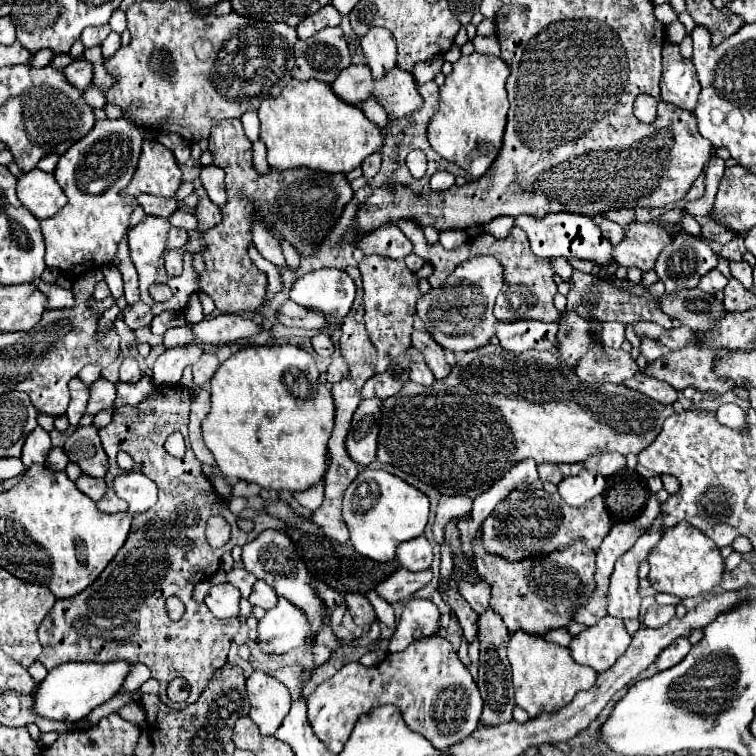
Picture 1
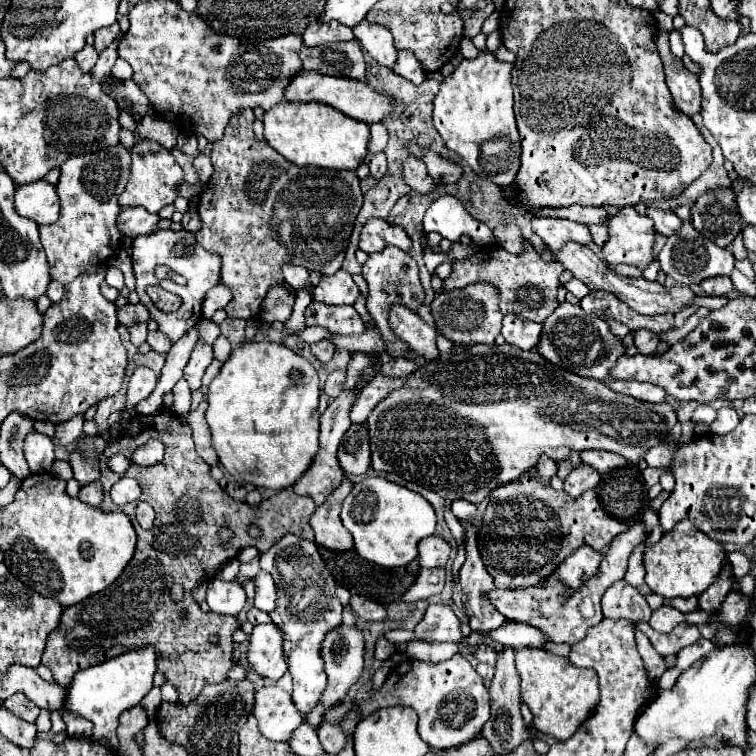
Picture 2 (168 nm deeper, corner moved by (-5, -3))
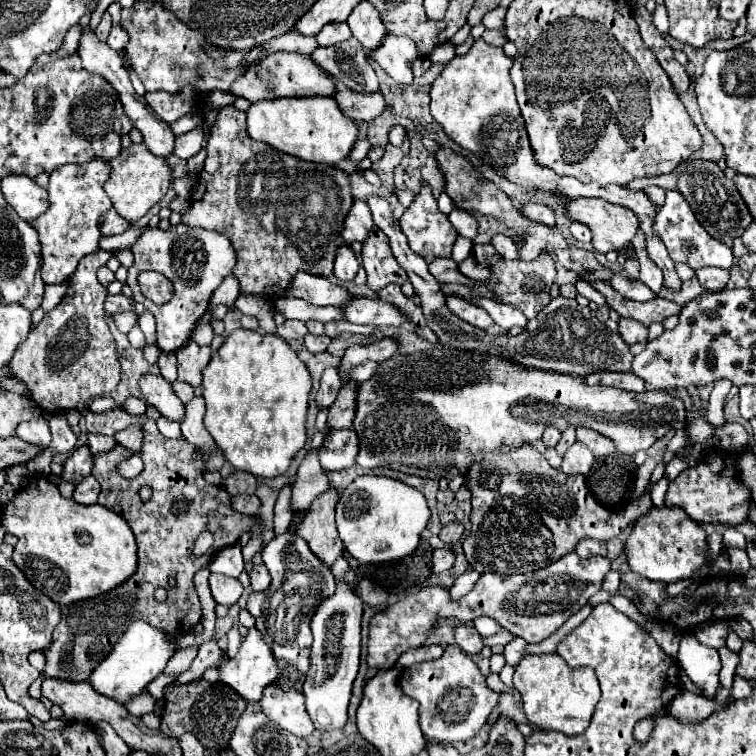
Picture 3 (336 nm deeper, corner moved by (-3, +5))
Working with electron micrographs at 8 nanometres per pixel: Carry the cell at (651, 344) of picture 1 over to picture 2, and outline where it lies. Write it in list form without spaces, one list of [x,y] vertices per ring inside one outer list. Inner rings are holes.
[[[635,330],[633,332],[633,344],[637,346],[639,354],[653,354],[657,350],[657,344],[659,344],[659,334],[651,332],[651,330]]]

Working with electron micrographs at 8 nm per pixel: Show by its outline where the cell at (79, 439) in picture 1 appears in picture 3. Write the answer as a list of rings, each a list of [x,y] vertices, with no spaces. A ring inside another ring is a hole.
[[[79,446],[73,450],[73,454],[67,458],[67,462],[63,464],[63,478],[71,480],[71,482],[81,482],[83,478],[87,478],[91,474],[93,468],[93,454],[89,450],[89,446]]]

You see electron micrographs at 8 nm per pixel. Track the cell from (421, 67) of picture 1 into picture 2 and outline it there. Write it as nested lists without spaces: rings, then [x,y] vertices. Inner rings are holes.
[[[399,50],[397,52],[397,62],[393,66],[393,72],[403,76],[405,80],[413,82],[415,86],[419,86],[425,80],[425,72],[421,70],[417,58],[411,52],[407,52],[407,50]]]

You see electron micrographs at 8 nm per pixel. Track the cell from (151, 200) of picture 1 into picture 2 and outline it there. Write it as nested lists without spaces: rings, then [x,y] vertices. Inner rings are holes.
[[[139,206],[125,208],[119,214],[119,230],[123,230],[123,236],[131,236],[131,238],[137,238],[141,234],[151,234],[157,222],[159,222],[157,214],[149,214]]]

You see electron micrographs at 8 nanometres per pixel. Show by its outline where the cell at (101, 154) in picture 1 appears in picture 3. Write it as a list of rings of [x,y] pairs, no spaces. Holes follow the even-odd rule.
[[[91,158],[85,164],[65,164],[51,172],[49,180],[49,210],[41,214],[33,224],[39,232],[41,242],[41,278],[45,284],[61,284],[73,270],[77,262],[99,250],[99,216],[107,212],[113,204],[105,194],[103,186],[109,180],[111,164],[103,158]]]

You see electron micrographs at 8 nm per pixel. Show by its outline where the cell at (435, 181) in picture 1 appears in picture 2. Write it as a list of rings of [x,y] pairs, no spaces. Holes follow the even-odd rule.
[[[441,196],[431,204],[423,218],[423,230],[437,232],[451,242],[459,242],[461,234],[469,234],[477,244],[493,242],[493,232],[485,224],[471,218],[455,196]]]

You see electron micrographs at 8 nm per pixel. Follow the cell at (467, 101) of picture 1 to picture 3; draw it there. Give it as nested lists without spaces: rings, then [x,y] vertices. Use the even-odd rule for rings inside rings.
[[[475,40],[471,50],[465,56],[455,56],[443,72],[437,76],[437,80],[431,86],[431,116],[435,122],[441,124],[441,128],[447,132],[447,136],[457,142],[461,148],[473,152],[483,164],[493,168],[499,176],[507,178],[509,182],[515,182],[523,188],[545,188],[549,192],[557,190],[567,194],[569,198],[589,198],[597,196],[615,204],[629,206],[635,210],[635,214],[641,218],[641,230],[645,234],[647,244],[647,256],[663,270],[665,286],[671,290],[679,290],[679,276],[673,270],[673,260],[669,258],[663,242],[655,236],[653,220],[657,216],[657,206],[645,192],[635,192],[621,186],[599,186],[599,184],[579,184],[575,178],[561,178],[553,174],[553,170],[545,170],[543,166],[537,166],[533,158],[533,150],[529,146],[529,138],[525,134],[525,122],[521,118],[519,106],[515,102],[515,88],[509,78],[509,70],[513,66],[513,60],[505,56],[503,48],[489,46],[485,40]]]

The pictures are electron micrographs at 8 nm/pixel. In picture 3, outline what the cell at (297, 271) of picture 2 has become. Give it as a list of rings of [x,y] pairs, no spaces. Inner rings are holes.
[[[297,272],[293,276],[287,294],[295,298],[303,298],[309,304],[317,304],[317,306],[341,306],[341,302],[347,302],[351,298],[345,286],[333,284],[323,276],[315,276],[307,272]]]

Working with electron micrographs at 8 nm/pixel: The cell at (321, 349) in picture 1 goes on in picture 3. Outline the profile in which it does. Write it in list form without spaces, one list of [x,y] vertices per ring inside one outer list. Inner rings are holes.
[[[307,334],[307,336],[305,336],[305,348],[307,348],[309,352],[313,352],[313,354],[325,352],[329,342],[331,342],[331,340],[329,340],[327,336],[313,336],[313,334]]]

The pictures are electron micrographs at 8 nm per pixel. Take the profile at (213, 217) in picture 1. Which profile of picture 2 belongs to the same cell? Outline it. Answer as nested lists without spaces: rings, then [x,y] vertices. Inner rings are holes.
[[[193,210],[193,212],[187,212],[183,214],[183,220],[181,220],[183,228],[189,230],[189,232],[197,232],[201,228],[201,220],[199,220],[199,214]]]

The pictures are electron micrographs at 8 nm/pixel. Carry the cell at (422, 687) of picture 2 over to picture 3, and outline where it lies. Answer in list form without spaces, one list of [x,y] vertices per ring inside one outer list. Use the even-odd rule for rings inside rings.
[[[445,646],[441,658],[403,668],[399,684],[407,696],[421,704],[421,730],[427,740],[435,742],[457,742],[473,738],[487,722],[487,716],[499,698],[499,694],[487,686],[479,666],[459,646]]]

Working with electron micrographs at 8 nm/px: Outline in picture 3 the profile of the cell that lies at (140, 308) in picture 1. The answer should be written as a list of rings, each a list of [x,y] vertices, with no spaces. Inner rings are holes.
[[[117,294],[117,296],[107,296],[105,300],[105,312],[107,314],[117,314],[117,312],[125,312],[125,310],[131,310],[133,308],[133,300],[123,296],[123,294]]]

